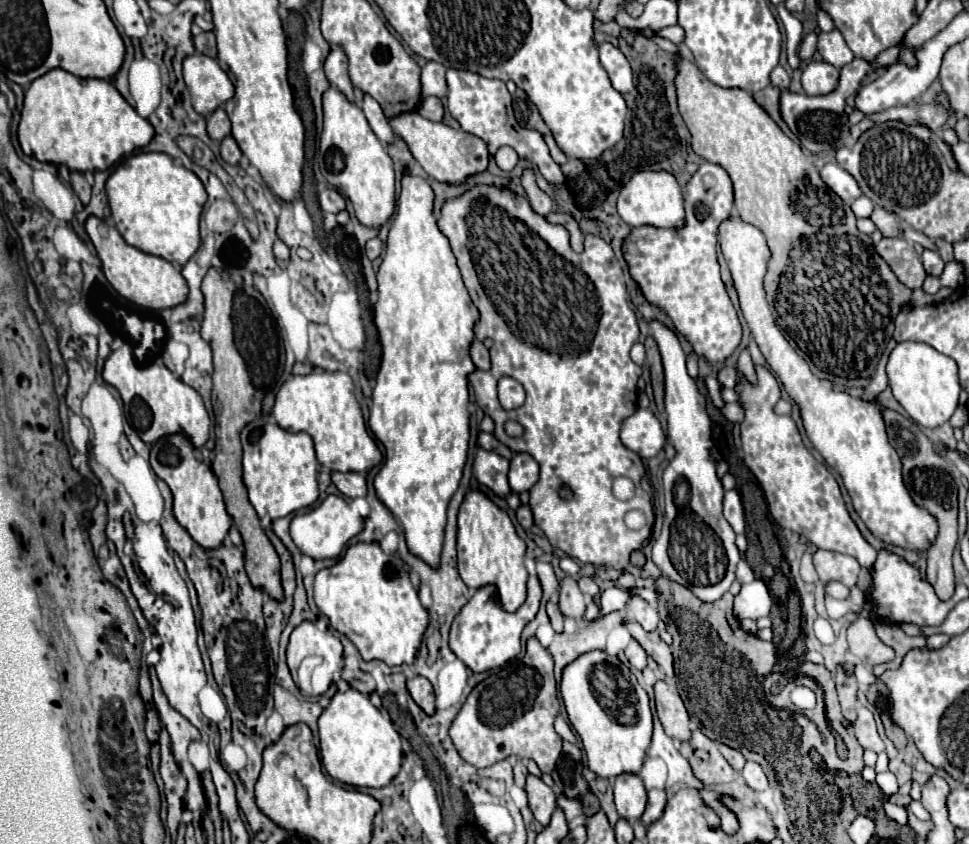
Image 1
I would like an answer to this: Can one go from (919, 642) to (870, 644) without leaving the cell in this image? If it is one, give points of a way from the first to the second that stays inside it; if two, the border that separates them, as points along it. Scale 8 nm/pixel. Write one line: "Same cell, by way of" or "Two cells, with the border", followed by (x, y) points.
Two cells, with the border (875, 622), (875, 630), (881, 641), (886, 642), (895, 651), (893, 661), (880, 665)

